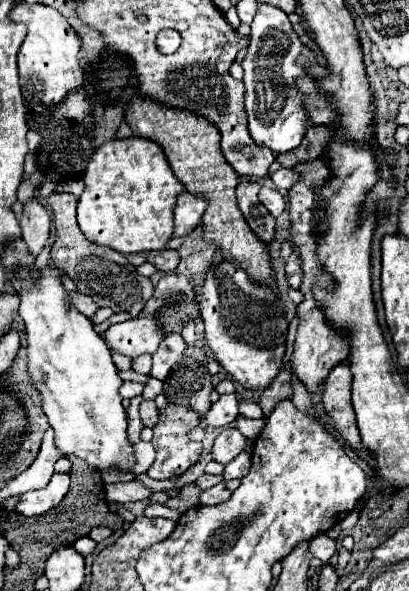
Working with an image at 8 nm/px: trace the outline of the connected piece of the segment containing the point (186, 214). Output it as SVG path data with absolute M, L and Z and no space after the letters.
M184 191L178 197L176 209L174 209L174 239L190 235L200 225L204 209L206 209L204 199Z

